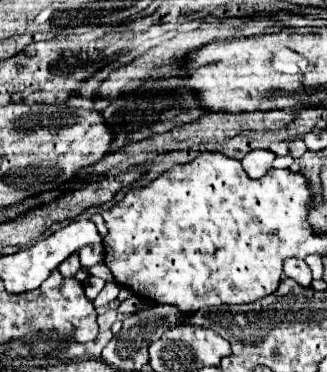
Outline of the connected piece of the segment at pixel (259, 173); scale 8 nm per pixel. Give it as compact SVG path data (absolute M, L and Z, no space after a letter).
M253 149L243 157L243 169L247 171L247 175L251 179L261 179L273 165L275 153L267 151L267 149Z

